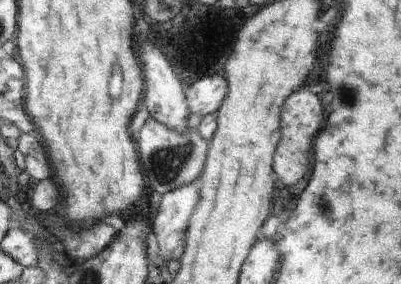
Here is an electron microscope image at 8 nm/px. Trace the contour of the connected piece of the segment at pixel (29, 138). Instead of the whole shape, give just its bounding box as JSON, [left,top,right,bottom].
[18,133,53,182]

